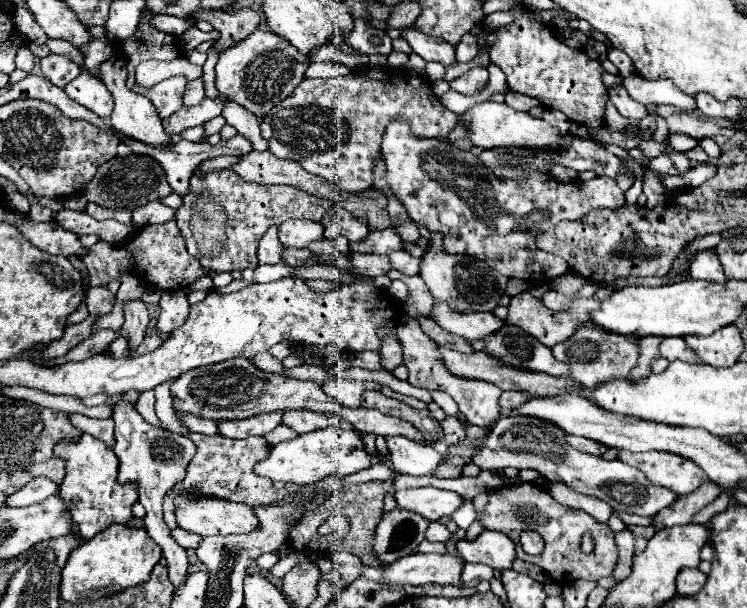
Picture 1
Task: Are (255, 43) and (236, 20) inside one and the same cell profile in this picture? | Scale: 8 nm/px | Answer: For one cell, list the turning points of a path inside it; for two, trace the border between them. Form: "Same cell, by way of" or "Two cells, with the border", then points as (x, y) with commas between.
Two cells, with the border (220, 55), (224, 50), (231, 48), (234, 44), (253, 34), (258, 28)

